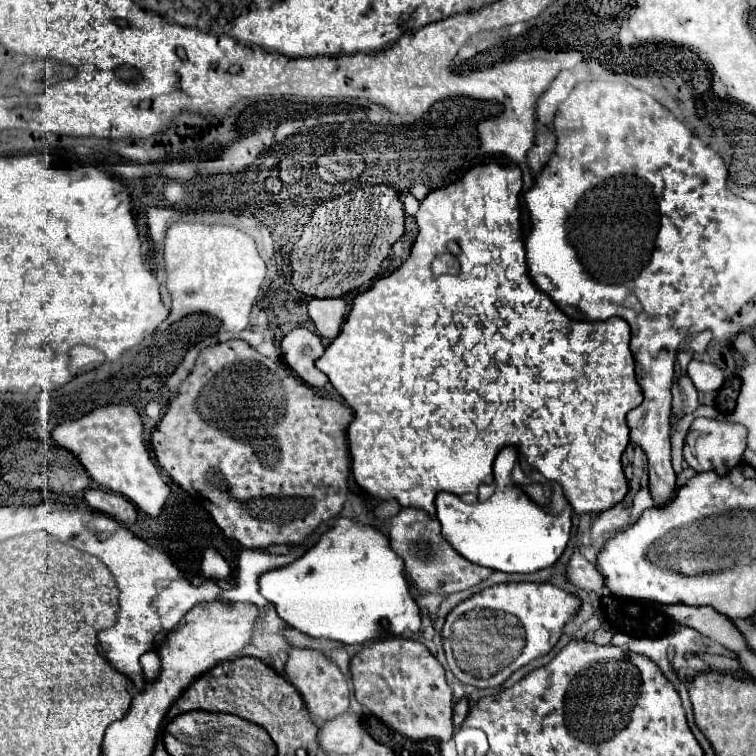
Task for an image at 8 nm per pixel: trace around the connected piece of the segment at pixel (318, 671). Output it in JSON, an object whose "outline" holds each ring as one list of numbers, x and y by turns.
{"outline":[[291,648,287,652,285,676,301,692,313,720,329,722,329,720,337,718,339,714,347,712,347,708,349,708,349,688,347,688,345,676,341,674,339,666,329,656,325,656,323,652]]}

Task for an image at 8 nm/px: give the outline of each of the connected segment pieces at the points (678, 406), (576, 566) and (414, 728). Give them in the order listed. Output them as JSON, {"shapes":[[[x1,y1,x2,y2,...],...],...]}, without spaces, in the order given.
{"shapes":[[[681,376,673,384,673,414,675,416,685,416,685,414,695,412,697,406,699,406,697,388,693,386,689,376]],[[575,552,571,556,571,562,569,562,569,568,567,568,567,576,569,580,579,586,579,588,585,588,589,592,599,592,603,588,603,578,601,578,601,572,597,570,597,566,593,566,591,562,587,562,581,552]],[[387,632,381,642,363,646,359,652,351,656,351,678,353,678,357,702,369,708,379,720,383,720,389,728,397,730,399,734,413,740,425,740,425,738,449,740,453,736,451,688,445,680,445,670,441,668,437,658,427,650,425,644,415,642,415,640,405,640,401,636,393,636]]]}

